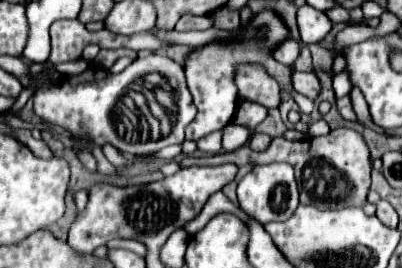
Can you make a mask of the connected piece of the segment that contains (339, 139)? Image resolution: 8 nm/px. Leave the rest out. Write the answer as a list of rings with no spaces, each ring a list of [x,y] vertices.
[[[334,129],[324,137],[306,137],[302,141],[288,141],[284,137],[274,137],[266,151],[252,151],[250,147],[242,147],[234,153],[216,153],[216,155],[198,155],[198,157],[184,157],[180,161],[182,167],[186,165],[224,165],[234,163],[242,165],[264,165],[284,161],[290,163],[296,171],[296,183],[300,191],[302,205],[314,205],[318,209],[344,209],[344,207],[362,207],[366,203],[366,195],[370,189],[370,151],[360,133],[354,129]]]

